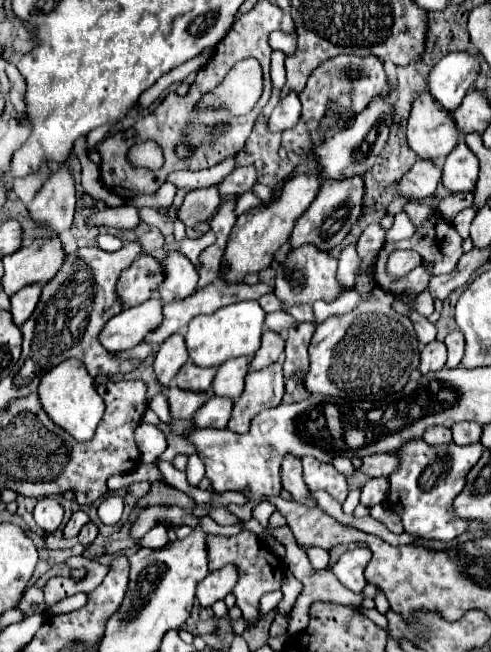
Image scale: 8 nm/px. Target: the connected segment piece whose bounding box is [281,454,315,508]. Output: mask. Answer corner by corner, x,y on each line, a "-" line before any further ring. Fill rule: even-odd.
285,454
283,462
281,462
281,484
285,490
289,490
293,494
293,500
313,508
315,502
309,498
309,490
303,482
303,474
301,474
301,460
293,454

